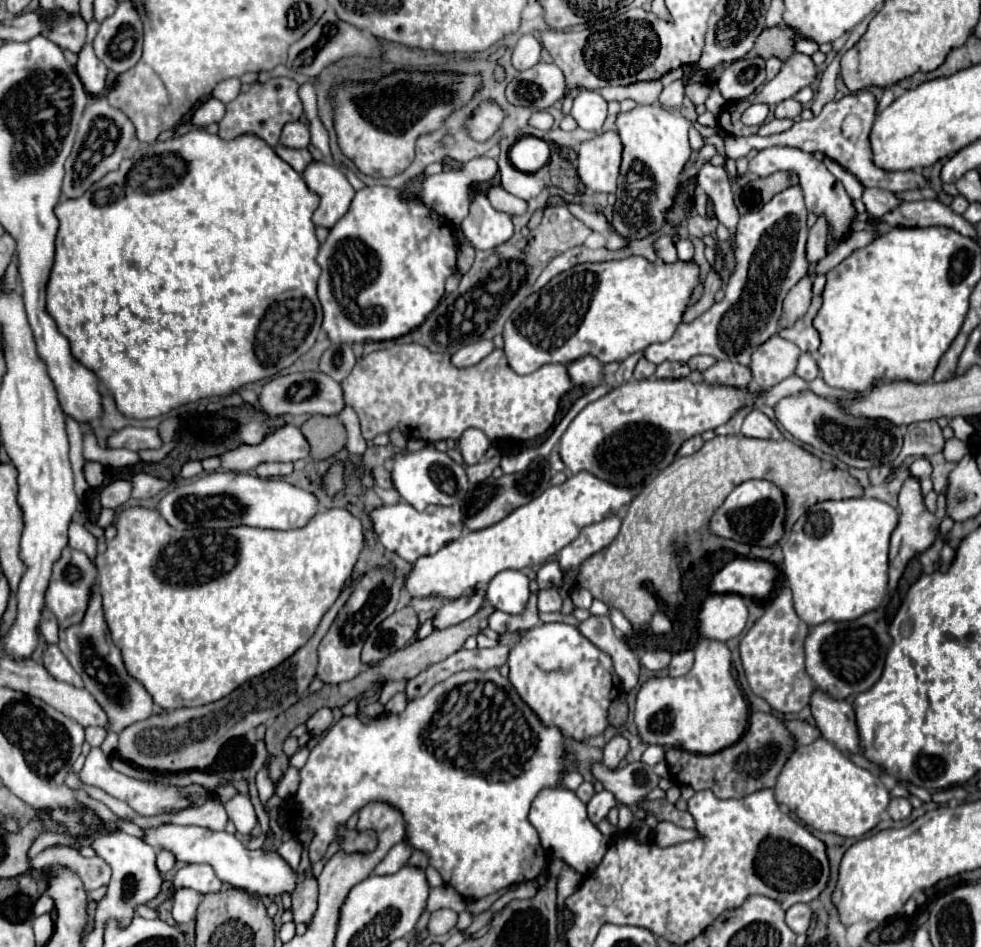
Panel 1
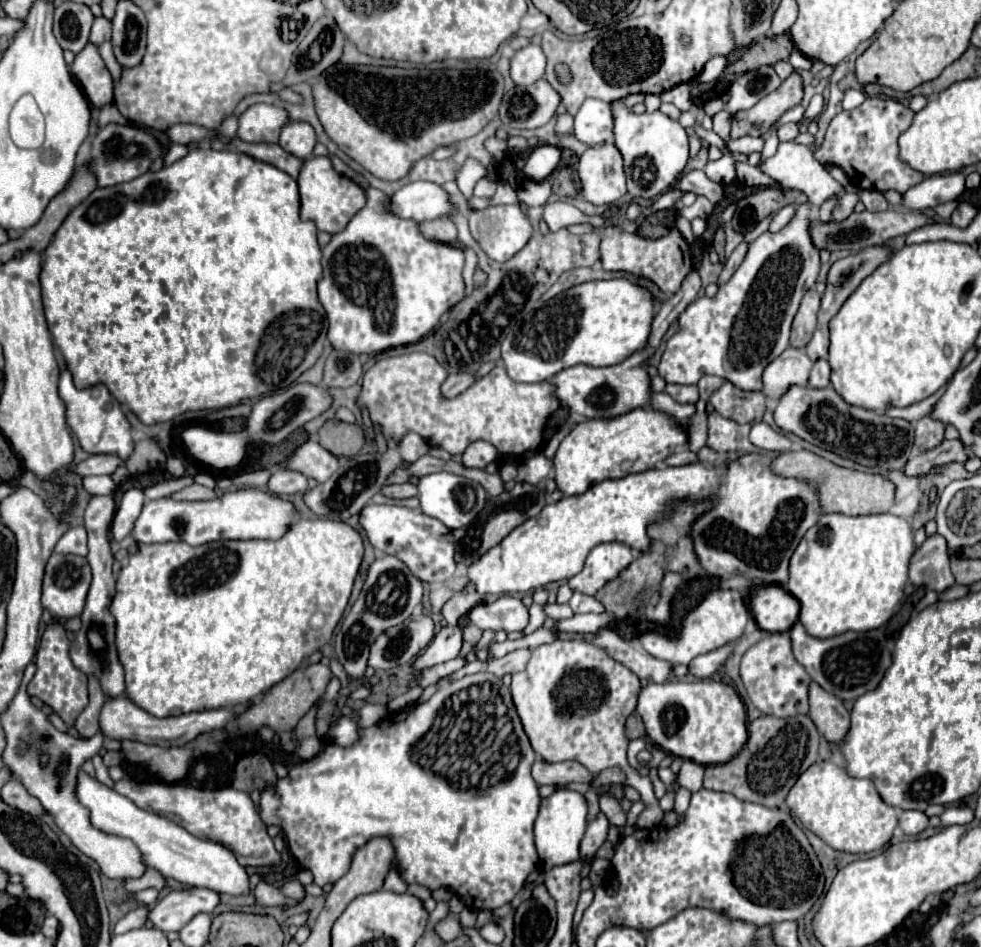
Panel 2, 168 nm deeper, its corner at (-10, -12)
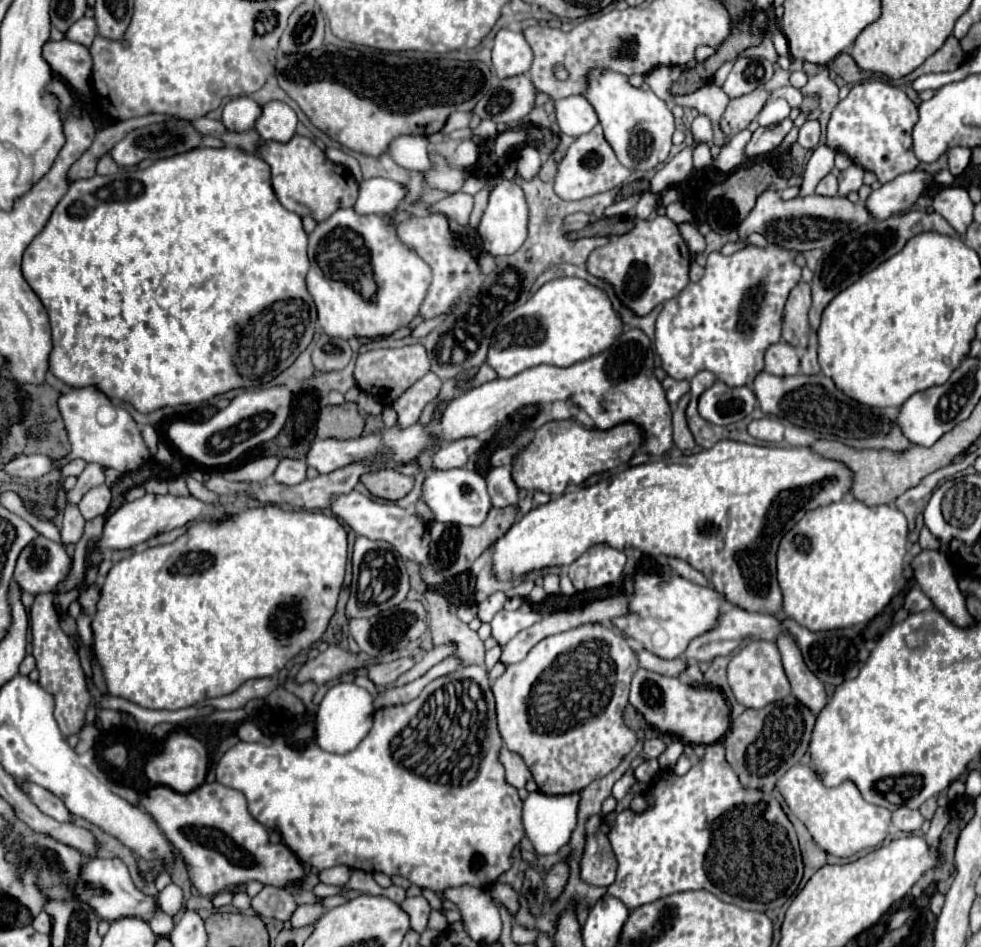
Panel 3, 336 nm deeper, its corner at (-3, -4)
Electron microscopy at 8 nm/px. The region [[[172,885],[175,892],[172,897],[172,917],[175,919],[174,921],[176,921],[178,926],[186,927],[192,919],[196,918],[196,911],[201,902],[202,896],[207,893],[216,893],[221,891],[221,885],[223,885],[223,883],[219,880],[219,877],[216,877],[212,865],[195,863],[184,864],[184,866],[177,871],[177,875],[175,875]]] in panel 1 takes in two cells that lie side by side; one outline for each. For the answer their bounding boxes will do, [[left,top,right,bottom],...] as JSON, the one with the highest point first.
[[172,863,222,896],[172,888,202,927]]

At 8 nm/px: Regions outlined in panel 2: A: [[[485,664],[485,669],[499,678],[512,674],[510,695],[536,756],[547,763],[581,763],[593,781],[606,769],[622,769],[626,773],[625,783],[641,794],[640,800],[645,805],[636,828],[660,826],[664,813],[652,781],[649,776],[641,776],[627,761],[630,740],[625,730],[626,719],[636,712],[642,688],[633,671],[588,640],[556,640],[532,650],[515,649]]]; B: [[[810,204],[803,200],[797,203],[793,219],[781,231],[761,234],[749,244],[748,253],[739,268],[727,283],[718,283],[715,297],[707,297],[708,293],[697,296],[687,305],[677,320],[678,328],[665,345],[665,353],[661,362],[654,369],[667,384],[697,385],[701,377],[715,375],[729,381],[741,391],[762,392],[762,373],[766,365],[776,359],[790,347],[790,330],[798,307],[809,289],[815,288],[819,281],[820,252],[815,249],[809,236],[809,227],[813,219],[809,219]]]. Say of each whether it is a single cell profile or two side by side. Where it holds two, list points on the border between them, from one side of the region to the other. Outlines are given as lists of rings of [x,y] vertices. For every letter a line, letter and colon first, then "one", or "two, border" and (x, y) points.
A: two, border (532, 650), (524, 669), (512, 674)
B: one

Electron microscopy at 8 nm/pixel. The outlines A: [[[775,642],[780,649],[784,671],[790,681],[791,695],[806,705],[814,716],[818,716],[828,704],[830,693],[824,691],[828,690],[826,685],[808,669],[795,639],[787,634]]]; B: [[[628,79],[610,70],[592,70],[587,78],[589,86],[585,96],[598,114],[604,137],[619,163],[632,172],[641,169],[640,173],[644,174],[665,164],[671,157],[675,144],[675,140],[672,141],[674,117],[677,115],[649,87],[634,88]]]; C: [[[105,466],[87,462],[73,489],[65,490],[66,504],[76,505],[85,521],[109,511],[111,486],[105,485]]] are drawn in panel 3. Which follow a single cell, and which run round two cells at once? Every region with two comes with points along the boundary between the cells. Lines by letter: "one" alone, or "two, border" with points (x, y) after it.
A: one
B: one
C: two, border (104, 484), (98, 484), (90, 488), (81, 497), (77, 505)

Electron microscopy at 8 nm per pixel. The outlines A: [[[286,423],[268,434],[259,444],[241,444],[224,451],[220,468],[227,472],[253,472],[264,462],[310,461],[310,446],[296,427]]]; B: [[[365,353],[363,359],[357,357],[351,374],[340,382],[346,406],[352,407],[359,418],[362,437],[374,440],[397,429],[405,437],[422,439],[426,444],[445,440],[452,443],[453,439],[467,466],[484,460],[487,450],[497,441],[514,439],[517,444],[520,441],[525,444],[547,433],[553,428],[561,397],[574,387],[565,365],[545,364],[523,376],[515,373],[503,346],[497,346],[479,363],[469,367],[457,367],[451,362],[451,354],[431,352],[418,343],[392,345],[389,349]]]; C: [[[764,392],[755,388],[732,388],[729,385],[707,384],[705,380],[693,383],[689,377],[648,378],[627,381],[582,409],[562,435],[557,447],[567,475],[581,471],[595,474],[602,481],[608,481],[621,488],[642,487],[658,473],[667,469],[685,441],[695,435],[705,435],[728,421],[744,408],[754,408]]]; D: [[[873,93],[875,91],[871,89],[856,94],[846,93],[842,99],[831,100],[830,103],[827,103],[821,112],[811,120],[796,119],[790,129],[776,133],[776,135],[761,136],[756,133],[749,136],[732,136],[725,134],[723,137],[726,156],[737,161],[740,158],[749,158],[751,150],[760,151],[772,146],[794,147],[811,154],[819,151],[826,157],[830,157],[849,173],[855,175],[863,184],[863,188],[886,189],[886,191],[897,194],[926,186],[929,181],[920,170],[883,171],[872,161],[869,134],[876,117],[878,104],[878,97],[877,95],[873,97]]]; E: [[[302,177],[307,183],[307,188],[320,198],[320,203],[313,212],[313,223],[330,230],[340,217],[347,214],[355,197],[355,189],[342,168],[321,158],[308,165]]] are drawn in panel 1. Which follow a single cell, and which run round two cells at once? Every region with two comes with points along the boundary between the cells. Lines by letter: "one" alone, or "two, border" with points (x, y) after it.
A: one
B: two, border (493, 443), (478, 428), (469, 427), (458, 438), (456, 444)
C: one
D: one
E: one

